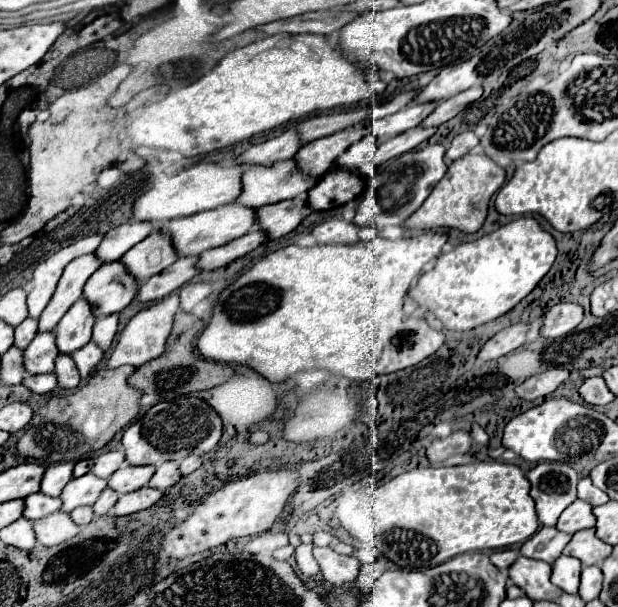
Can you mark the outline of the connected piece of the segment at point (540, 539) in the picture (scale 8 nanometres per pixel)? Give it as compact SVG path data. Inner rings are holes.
M541 527L535 535L531 535L521 545L521 555L553 563L563 553L569 541L571 541L571 535L559 531L557 527Z

